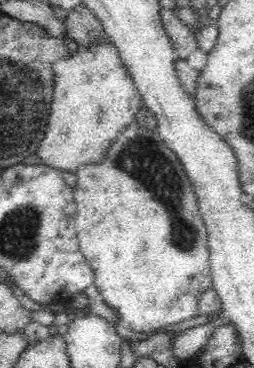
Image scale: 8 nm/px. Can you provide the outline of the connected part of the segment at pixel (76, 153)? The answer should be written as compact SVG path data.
M108 39L79 45L76 55L68 55L53 65L53 98L48 127L36 155L40 163L60 172L78 175L82 166L100 164L122 130L135 122L144 105L124 67L118 50Z

